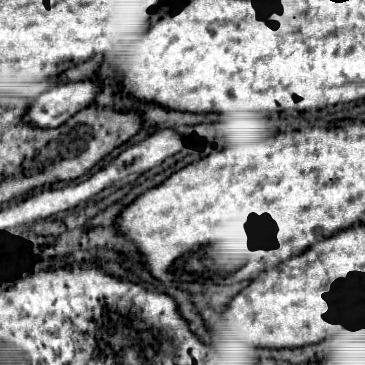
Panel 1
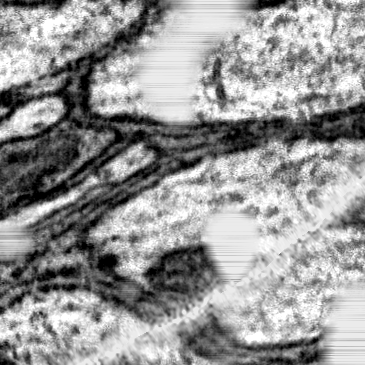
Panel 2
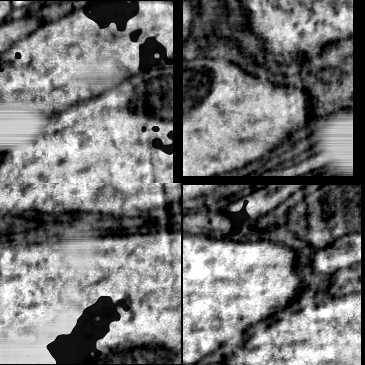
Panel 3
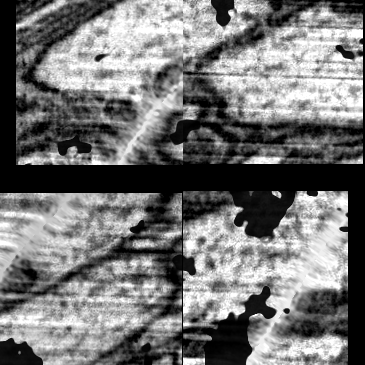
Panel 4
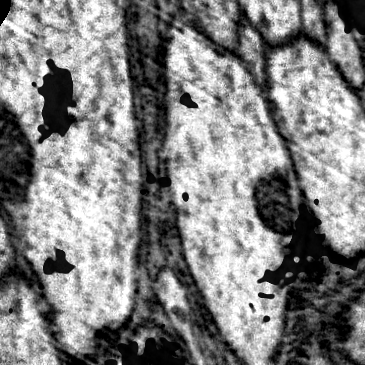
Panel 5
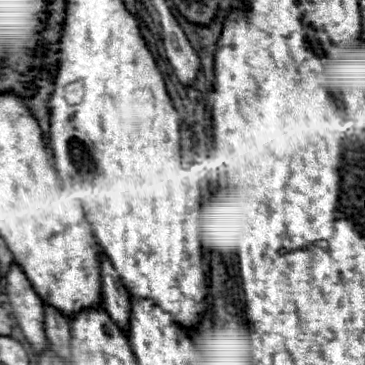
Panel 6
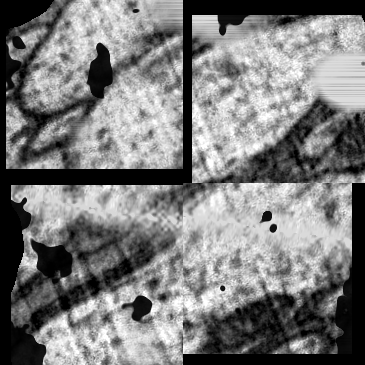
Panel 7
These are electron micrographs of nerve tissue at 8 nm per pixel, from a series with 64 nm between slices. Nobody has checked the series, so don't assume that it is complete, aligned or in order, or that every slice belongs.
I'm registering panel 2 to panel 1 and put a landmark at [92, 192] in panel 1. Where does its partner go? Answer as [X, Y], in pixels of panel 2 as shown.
[83, 198]

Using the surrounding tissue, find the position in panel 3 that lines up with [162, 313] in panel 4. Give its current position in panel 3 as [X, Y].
[21, 47]

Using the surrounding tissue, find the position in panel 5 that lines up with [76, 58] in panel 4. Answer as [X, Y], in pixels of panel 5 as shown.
[241, 306]

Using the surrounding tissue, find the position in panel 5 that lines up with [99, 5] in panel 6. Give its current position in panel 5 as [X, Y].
[256, 363]

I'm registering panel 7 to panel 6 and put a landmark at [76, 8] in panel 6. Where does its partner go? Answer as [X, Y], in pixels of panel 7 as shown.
[307, 37]

